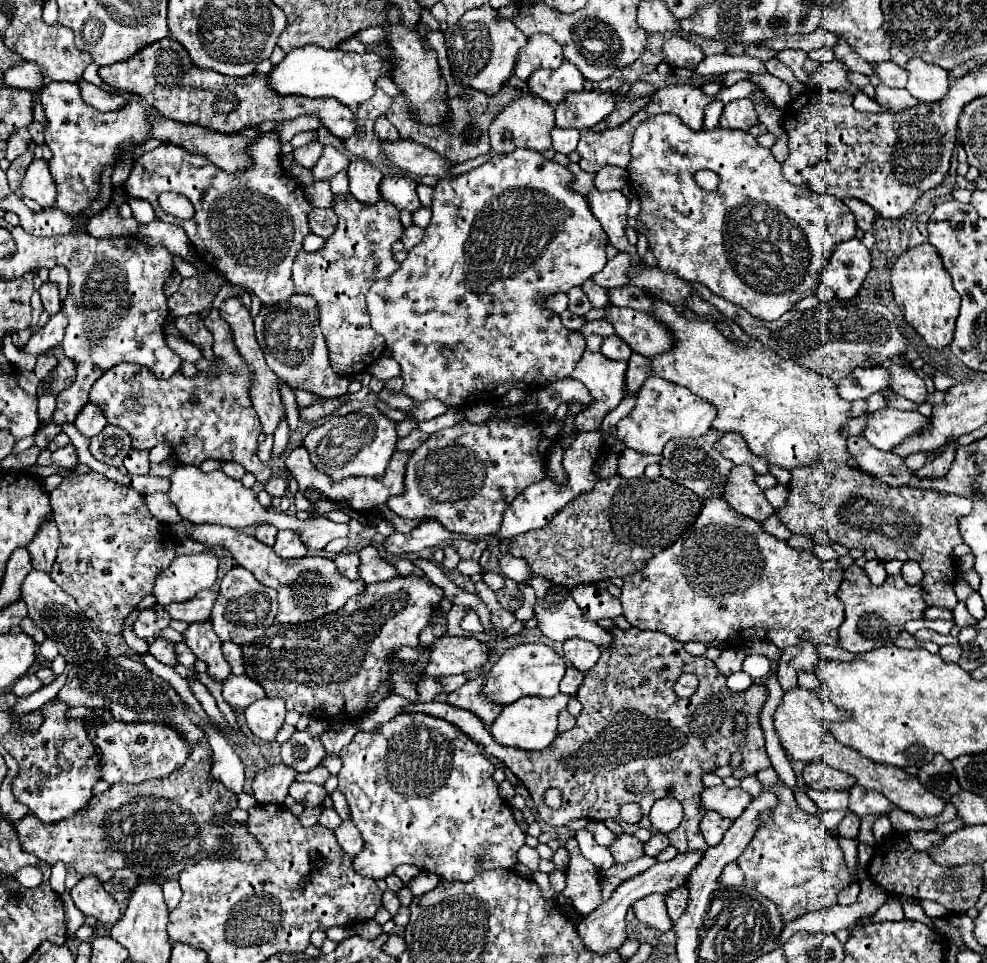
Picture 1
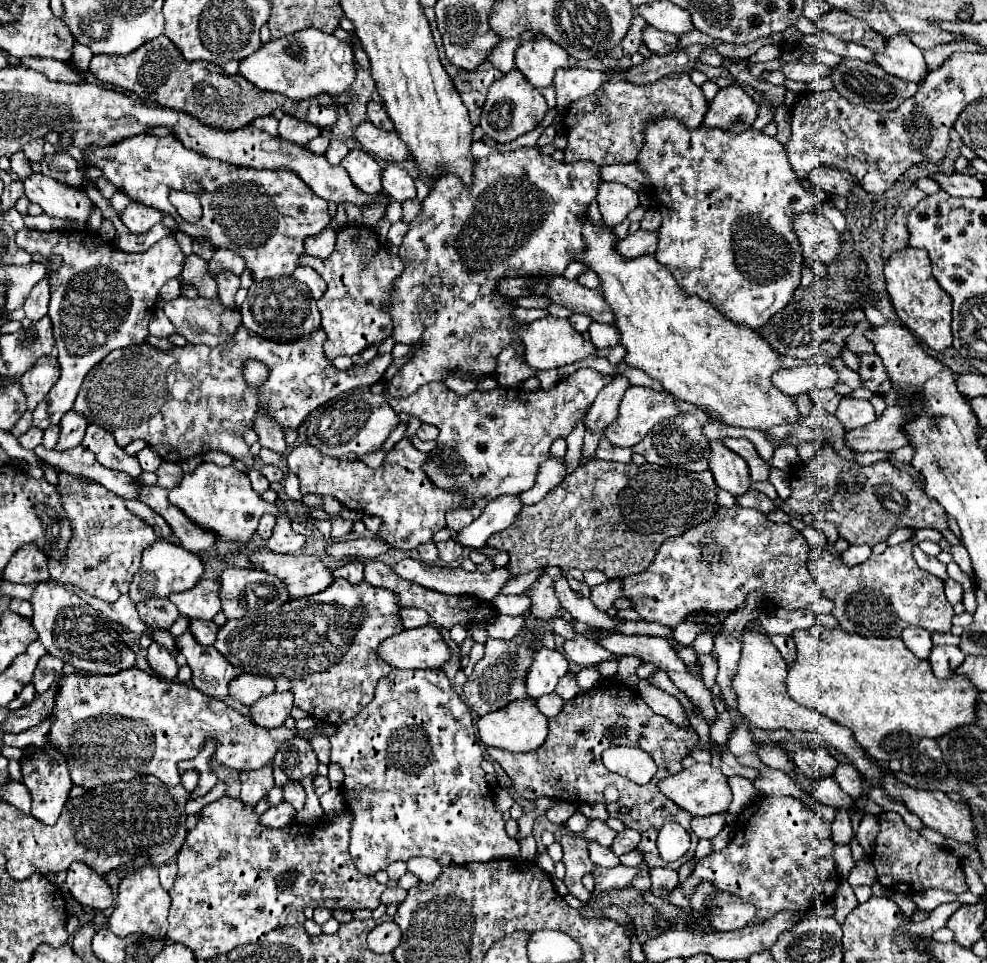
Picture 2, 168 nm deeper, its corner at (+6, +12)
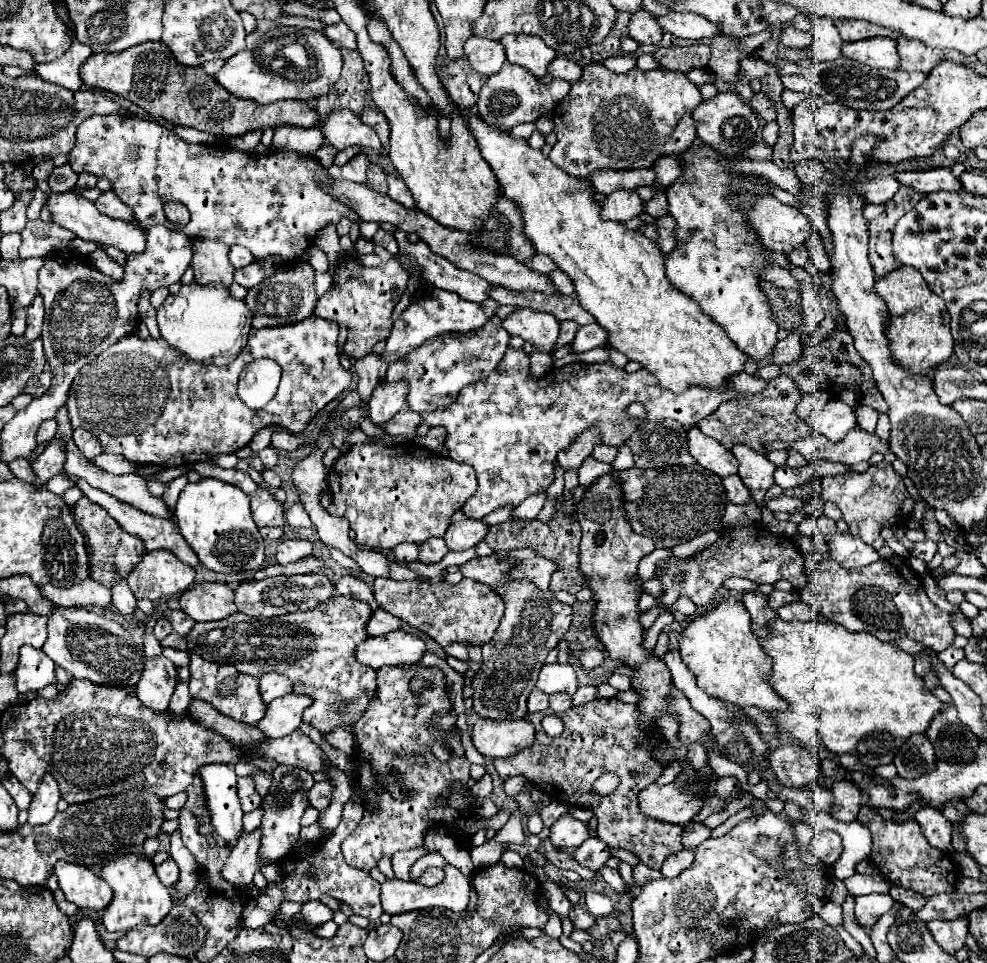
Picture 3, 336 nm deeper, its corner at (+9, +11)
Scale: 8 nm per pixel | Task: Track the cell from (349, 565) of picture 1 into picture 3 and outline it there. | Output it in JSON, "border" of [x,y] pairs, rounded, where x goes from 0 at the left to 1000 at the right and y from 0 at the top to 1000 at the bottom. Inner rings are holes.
{"border":[[[347,598],[342,604],[340,604],[340,613],[342,617],[347,619],[355,619],[359,623],[367,623],[371,627],[375,627],[377,636],[383,633],[383,627],[379,627],[379,619],[377,619],[377,613],[373,611],[373,606],[363,600],[363,598]]]}

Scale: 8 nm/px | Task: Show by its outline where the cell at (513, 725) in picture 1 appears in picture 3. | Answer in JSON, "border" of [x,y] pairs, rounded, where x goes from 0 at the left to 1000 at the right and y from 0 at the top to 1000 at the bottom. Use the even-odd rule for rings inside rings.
{"border":[[[482,748],[478,754],[480,777],[494,787],[515,787],[541,771],[541,756],[533,748]]]}

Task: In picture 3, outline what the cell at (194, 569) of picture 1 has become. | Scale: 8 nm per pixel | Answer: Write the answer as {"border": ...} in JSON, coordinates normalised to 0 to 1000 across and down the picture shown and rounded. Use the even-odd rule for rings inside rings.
{"border":[[[158,571],[146,575],[130,598],[130,609],[138,621],[162,623],[178,619],[197,604],[197,590],[182,584],[174,573]]]}

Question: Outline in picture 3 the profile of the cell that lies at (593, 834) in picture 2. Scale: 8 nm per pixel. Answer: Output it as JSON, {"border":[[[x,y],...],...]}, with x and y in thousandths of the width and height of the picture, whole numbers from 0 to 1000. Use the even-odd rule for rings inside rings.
{"border":[[[575,845],[567,847],[557,860],[557,874],[565,883],[582,883],[596,870],[596,858]]]}

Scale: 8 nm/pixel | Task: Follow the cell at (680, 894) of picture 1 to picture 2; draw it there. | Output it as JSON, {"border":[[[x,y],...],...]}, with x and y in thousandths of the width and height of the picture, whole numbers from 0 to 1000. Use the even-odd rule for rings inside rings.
{"border":[[[660,902],[658,909],[660,909],[660,925],[664,931],[670,931],[670,934],[676,934],[676,929],[688,917],[686,904],[682,902]]]}

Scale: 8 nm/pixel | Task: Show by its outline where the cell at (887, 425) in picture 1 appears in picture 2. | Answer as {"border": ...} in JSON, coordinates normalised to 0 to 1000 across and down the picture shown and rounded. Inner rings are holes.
{"border":[[[854,412],[846,431],[858,445],[876,443],[887,437],[884,421],[878,414],[866,414],[866,412]]]}

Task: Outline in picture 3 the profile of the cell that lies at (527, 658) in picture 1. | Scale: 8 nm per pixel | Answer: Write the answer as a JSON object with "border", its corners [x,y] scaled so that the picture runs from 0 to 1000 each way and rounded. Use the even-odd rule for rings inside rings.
{"border":[[[555,690],[547,696],[545,708],[543,712],[553,719],[553,721],[565,721],[571,719],[575,723],[582,725],[584,717],[586,717],[586,708],[584,708],[584,698],[578,690]]]}

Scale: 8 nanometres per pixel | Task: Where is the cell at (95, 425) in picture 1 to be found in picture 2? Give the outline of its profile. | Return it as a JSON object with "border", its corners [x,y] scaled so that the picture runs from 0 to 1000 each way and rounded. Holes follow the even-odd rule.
{"border":[[[74,425],[68,427],[66,433],[62,435],[62,452],[60,452],[58,466],[78,464],[84,458],[88,441],[90,441],[90,435],[86,435],[86,431],[82,431],[82,429],[74,427]]]}

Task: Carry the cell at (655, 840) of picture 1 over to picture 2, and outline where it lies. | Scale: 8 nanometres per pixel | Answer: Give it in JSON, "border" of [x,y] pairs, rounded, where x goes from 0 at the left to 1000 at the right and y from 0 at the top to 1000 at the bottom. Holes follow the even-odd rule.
{"border":[[[633,861],[633,863],[629,863],[625,869],[623,869],[623,873],[621,873],[621,884],[623,884],[623,888],[631,888],[631,886],[637,886],[637,884],[641,884],[643,880],[645,880],[645,873],[649,873],[649,865],[645,865],[645,863],[641,863],[641,861]]]}

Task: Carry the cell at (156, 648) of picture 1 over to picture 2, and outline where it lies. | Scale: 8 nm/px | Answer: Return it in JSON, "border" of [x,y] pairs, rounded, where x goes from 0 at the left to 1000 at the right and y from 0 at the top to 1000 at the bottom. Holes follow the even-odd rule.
{"border":[[[155,666],[149,676],[151,676],[151,678],[149,678],[149,686],[151,686],[153,695],[155,695],[159,701],[163,701],[163,703],[167,703],[167,705],[177,705],[177,703],[179,703],[177,682],[175,682],[165,670],[161,670],[159,666]]]}

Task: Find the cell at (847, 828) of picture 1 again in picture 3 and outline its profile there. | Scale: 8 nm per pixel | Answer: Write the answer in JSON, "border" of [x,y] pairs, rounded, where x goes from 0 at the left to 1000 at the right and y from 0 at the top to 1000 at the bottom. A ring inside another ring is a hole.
{"border":[[[841,862],[831,864],[823,872],[823,885],[831,895],[843,899],[853,887],[853,870]]]}

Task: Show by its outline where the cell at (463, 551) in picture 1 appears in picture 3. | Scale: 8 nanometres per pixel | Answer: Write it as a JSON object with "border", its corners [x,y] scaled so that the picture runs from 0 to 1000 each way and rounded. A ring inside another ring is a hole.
{"border":[[[436,559],[430,565],[426,565],[426,573],[424,573],[424,584],[428,586],[442,586],[446,584],[450,577],[454,575],[454,569],[450,565],[448,559]]]}

